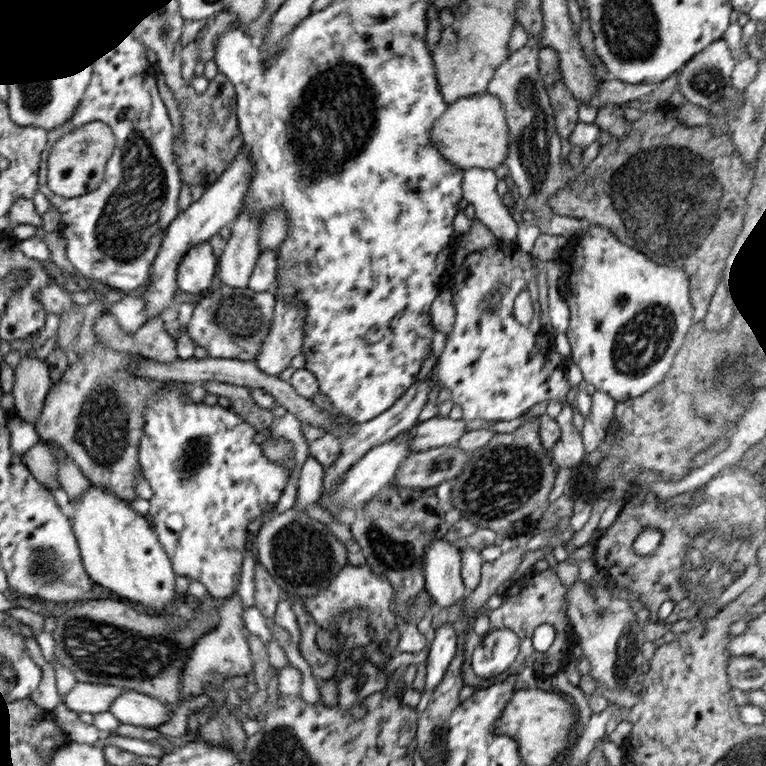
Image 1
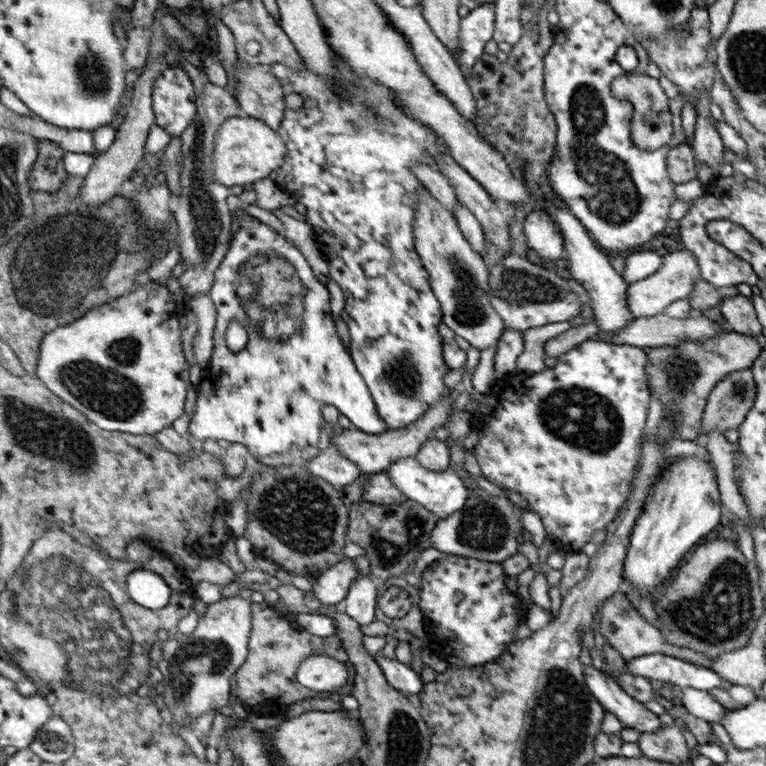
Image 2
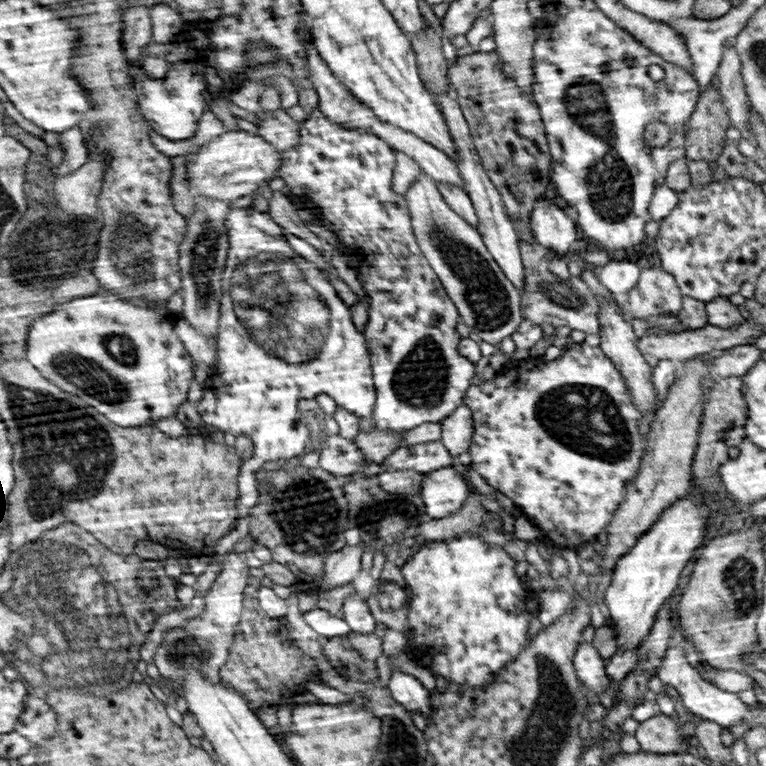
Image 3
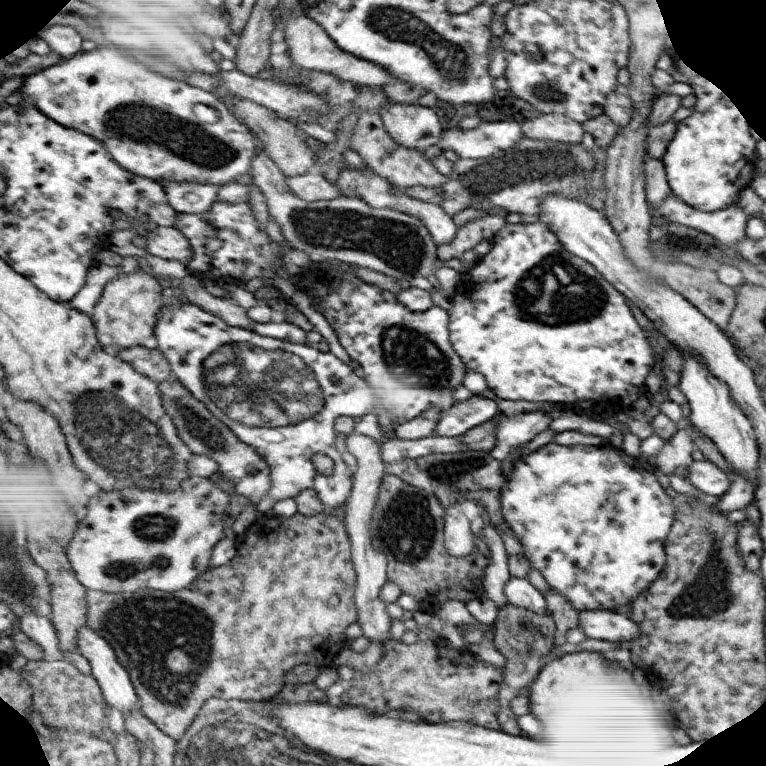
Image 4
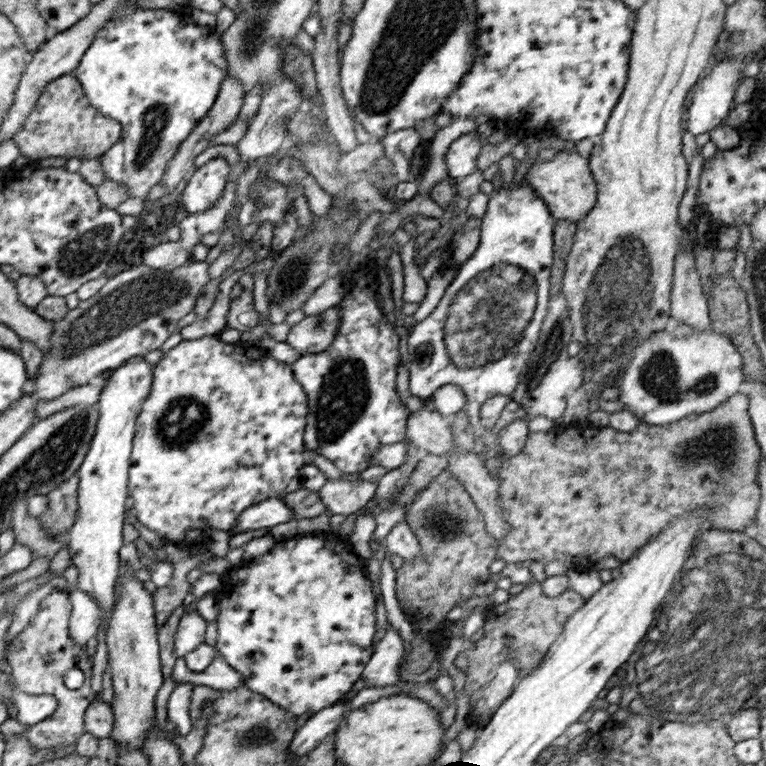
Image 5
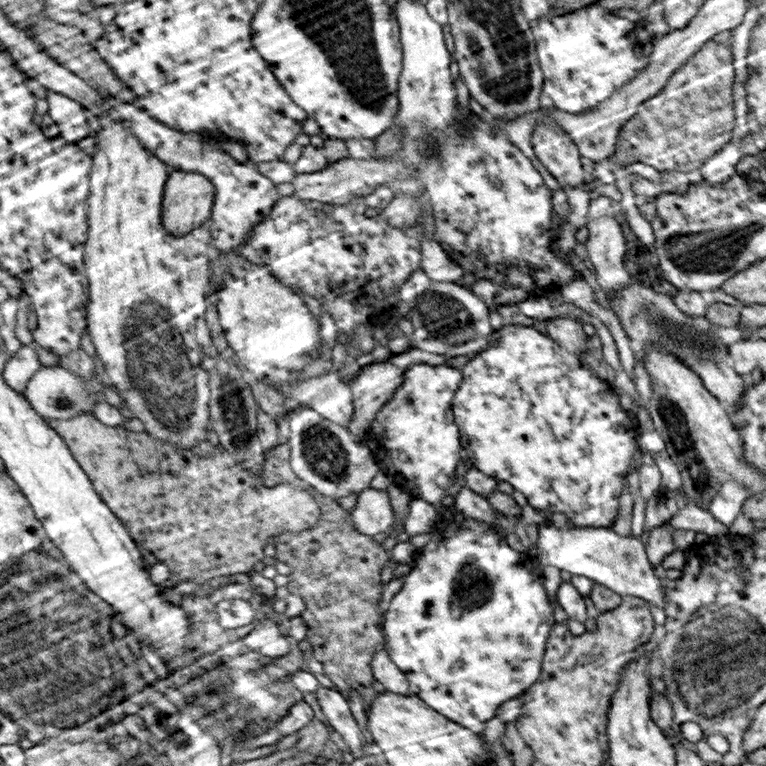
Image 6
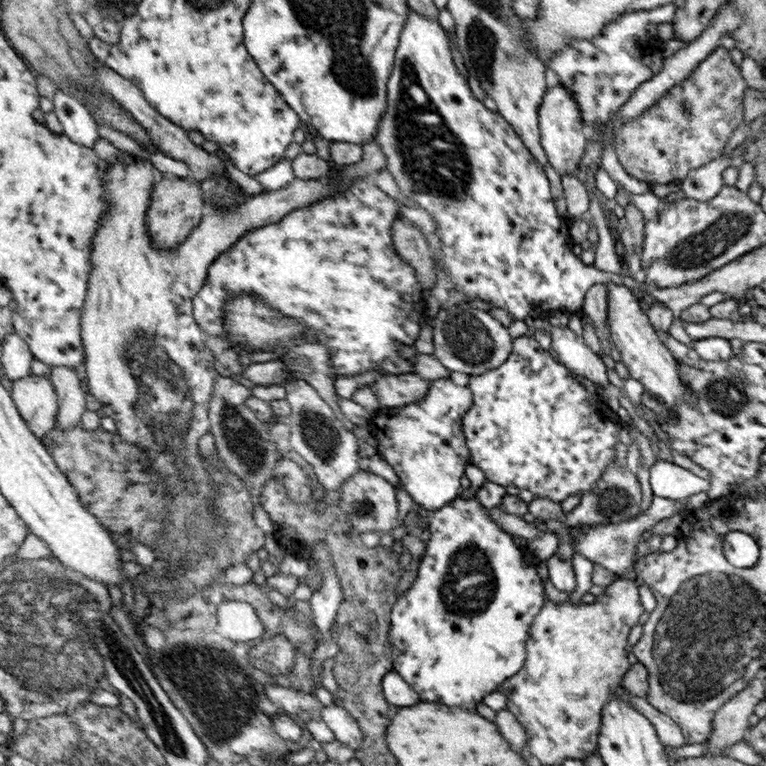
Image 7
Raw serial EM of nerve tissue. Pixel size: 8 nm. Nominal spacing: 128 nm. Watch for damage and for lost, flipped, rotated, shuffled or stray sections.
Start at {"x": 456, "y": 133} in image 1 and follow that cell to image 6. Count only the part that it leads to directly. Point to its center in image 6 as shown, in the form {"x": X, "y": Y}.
{"x": 190, "y": 197}

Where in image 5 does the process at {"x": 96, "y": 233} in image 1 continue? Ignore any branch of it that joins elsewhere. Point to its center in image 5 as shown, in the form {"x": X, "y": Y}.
{"x": 156, "y": 74}

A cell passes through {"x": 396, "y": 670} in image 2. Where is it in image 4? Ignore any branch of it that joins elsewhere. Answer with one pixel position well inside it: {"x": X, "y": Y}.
{"x": 595, "y": 623}

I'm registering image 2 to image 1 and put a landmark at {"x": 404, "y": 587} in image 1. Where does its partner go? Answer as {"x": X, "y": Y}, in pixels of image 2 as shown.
{"x": 401, "y": 581}

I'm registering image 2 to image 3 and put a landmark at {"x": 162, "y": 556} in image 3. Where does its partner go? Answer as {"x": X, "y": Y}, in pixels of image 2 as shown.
{"x": 161, "y": 564}

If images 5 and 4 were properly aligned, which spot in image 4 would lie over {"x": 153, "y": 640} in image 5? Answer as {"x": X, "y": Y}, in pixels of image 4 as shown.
{"x": 724, "y": 457}

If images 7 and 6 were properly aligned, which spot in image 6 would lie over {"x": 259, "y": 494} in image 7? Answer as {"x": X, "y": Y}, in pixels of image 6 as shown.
{"x": 260, "y": 513}

